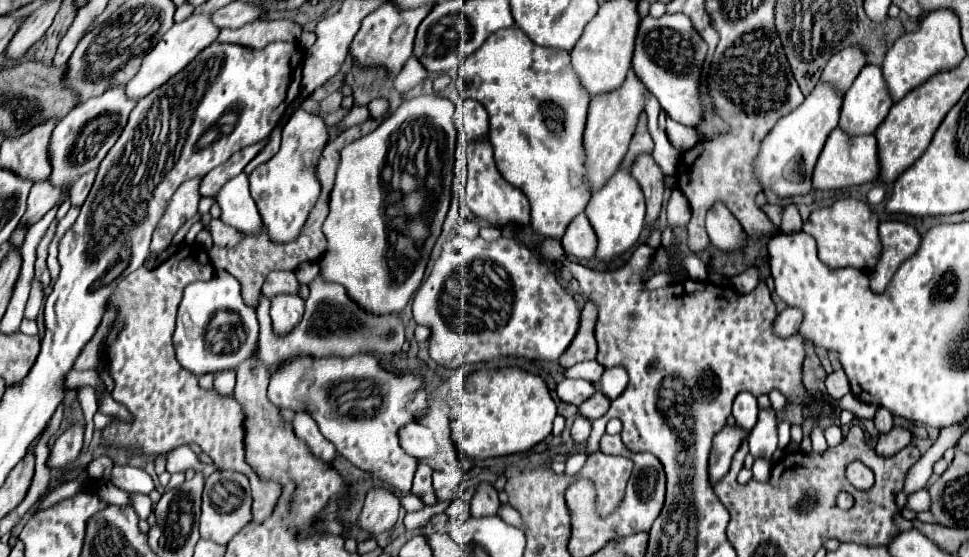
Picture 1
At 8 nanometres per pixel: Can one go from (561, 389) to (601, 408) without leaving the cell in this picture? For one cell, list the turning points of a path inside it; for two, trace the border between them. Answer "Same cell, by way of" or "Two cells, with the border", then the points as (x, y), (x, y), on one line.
Two cells, with the border (578, 407), (584, 400), (590, 398), (590, 396), (592, 396), (592, 394), (594, 394), (594, 392), (596, 392), (598, 388)

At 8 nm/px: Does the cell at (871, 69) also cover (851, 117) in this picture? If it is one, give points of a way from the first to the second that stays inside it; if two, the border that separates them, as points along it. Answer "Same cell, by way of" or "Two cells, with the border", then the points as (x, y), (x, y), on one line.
Same cell, by way of (871, 90)

